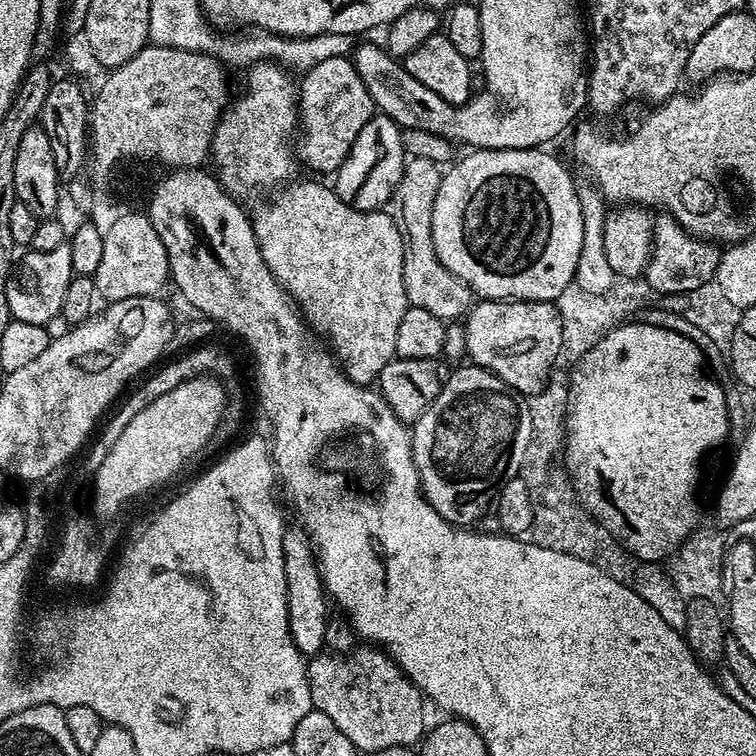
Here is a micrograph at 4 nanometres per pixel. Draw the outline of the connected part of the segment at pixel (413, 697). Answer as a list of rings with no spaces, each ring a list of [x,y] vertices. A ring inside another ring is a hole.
[[[357,646],[344,655],[317,654],[307,666],[313,709],[333,720],[334,726],[354,742],[357,753],[374,754],[390,746],[407,748],[424,739],[426,697],[379,647]]]

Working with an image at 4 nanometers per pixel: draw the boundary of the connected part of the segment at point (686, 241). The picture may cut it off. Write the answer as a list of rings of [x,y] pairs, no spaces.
[[[657,215],[652,221],[652,253],[646,269],[647,284],[656,294],[689,293],[715,277],[721,255],[721,249],[715,243],[691,236],[673,216]]]

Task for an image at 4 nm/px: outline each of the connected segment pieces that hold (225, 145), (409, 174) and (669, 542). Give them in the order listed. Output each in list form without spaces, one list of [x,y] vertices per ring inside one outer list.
[[[273,62],[253,64],[246,75],[248,85],[244,93],[220,113],[210,149],[210,160],[216,163],[214,172],[221,186],[228,195],[237,198],[263,188],[275,189],[291,181],[298,169],[298,157],[290,147],[298,132],[297,85],[294,80],[292,84],[283,67]]]
[[[430,158],[405,159],[402,178],[390,201],[390,215],[404,236],[402,282],[406,286],[409,305],[427,310],[439,320],[456,322],[472,311],[474,293],[462,278],[450,274],[450,270],[438,262],[438,254],[434,250],[430,218],[434,218],[434,198],[438,194],[441,175],[441,165]]]
[[[623,322],[610,329],[601,340],[579,361],[574,364],[570,372],[568,399],[570,401],[566,419],[566,443],[562,448],[562,458],[568,465],[566,471],[572,483],[572,488],[581,504],[593,519],[606,528],[616,541],[619,541],[630,553],[637,556],[640,562],[664,562],[669,556],[684,545],[685,540],[692,535],[696,524],[696,479],[700,476],[700,463],[707,452],[712,452],[728,436],[728,421],[730,415],[727,410],[725,389],[715,384],[713,377],[703,372],[706,361],[699,347],[674,330],[654,326],[645,322]]]

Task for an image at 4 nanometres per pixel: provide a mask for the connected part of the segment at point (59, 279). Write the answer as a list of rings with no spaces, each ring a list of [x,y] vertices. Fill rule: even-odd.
[[[67,243],[58,246],[58,250],[45,252],[25,251],[24,257],[15,261],[6,286],[8,315],[13,320],[46,324],[50,318],[60,315],[62,298],[66,298],[66,286],[70,286],[74,275],[70,266],[70,250]]]

